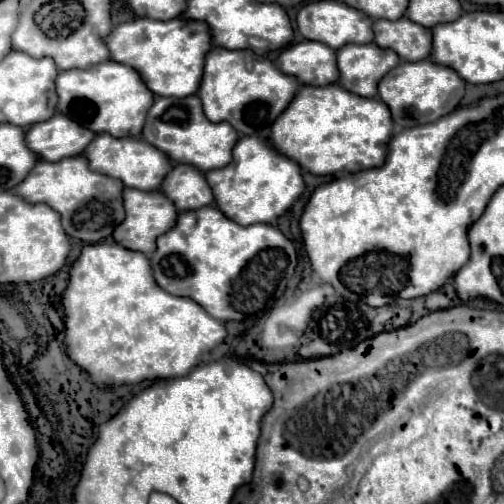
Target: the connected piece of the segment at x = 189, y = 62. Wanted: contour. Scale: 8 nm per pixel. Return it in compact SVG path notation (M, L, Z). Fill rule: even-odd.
M182 17L170 21L132 19L116 25L104 41L110 49L110 59L136 69L144 85L154 95L162 97L194 95L202 79L204 55L212 47L206 23L188 21Z

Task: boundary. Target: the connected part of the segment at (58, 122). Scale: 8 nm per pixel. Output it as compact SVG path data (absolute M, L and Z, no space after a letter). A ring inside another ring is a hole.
M54 115L50 121L32 125L26 131L26 145L32 153L46 161L60 161L62 157L80 155L94 139L94 133L74 125L66 115Z

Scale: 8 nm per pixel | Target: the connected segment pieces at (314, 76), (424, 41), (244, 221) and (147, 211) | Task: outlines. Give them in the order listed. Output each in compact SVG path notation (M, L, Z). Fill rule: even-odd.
M300 41L286 47L278 55L278 67L302 85L332 85L338 81L336 53L318 41Z
M402 17L398 21L378 19L372 25L374 43L382 49L392 49L402 61L428 59L432 49L432 31Z
M242 137L234 147L234 159L226 169L212 169L206 173L206 181L214 193L216 207L238 221L238 225L274 223L304 191L304 181L298 163L278 155L262 137Z
M124 189L124 209L126 209L126 217L120 225L116 225L112 237L116 243L120 243L126 249L132 251L140 251L146 257L150 257L154 253L154 245L156 245L156 237L166 233L166 229L170 229L170 225L174 225L176 221L176 207L172 205L172 201L168 201L160 191L138 191L138 189Z

